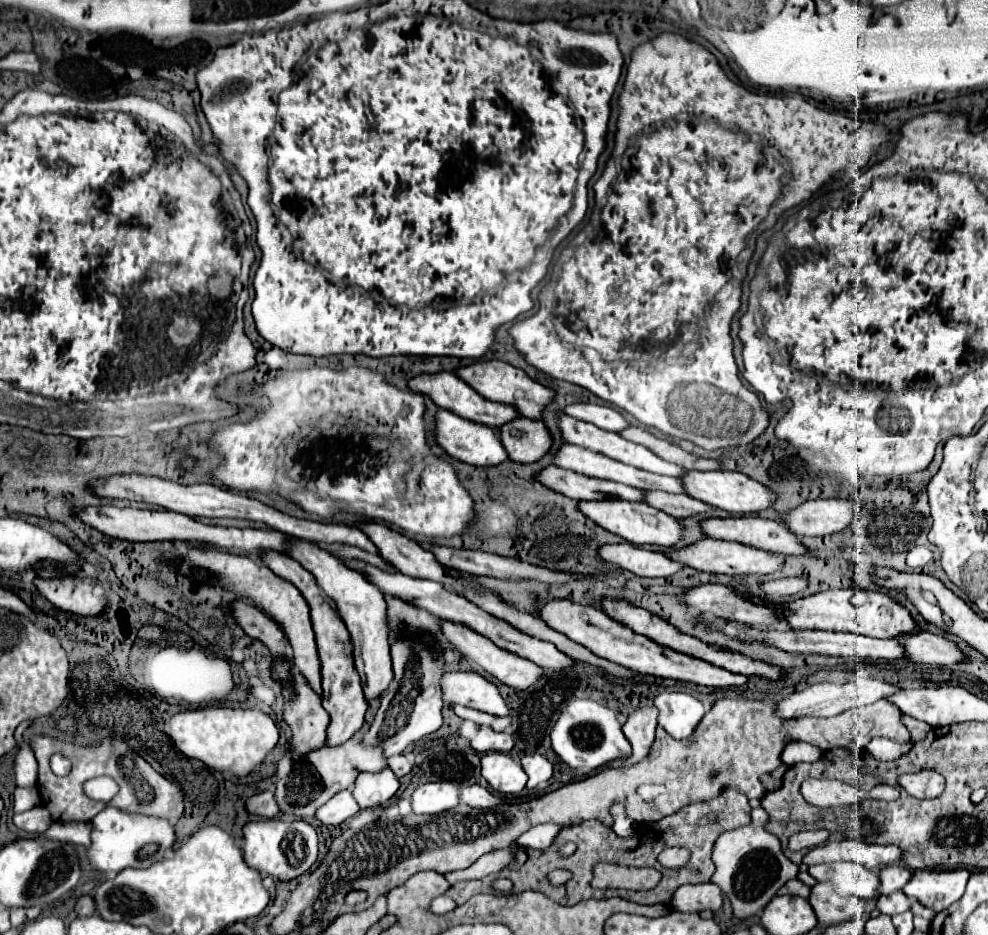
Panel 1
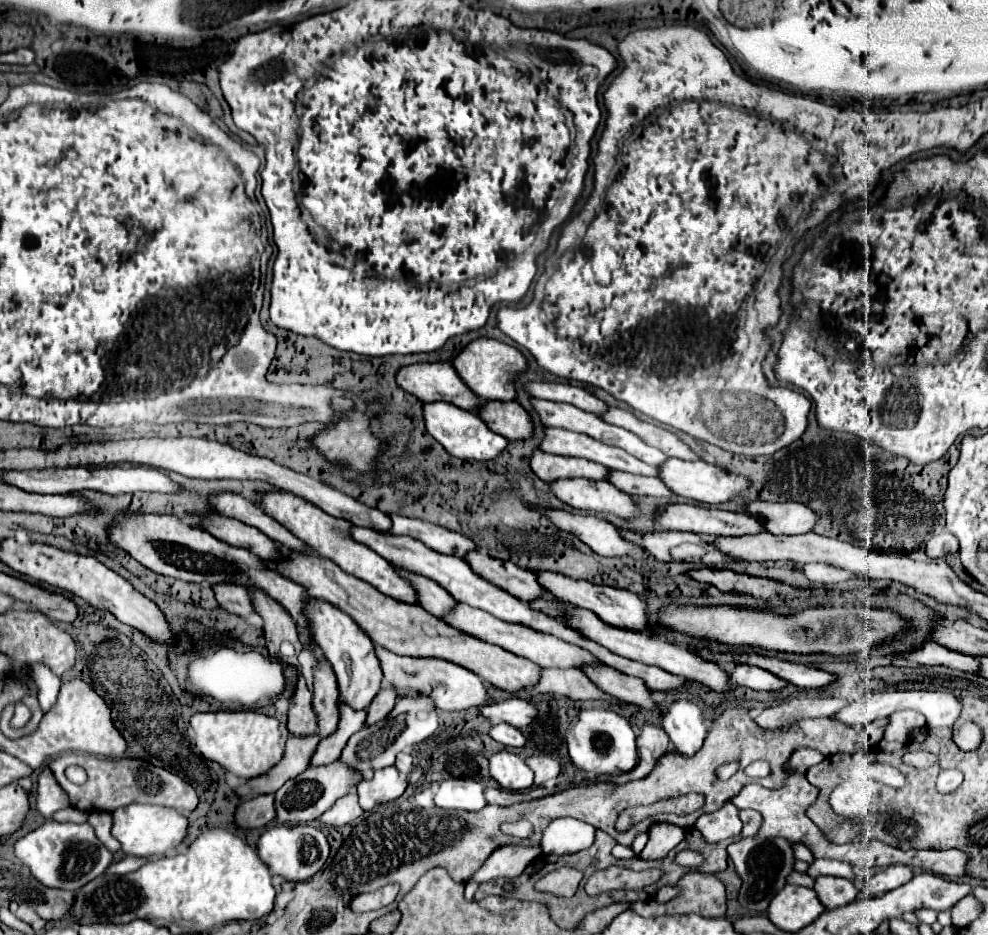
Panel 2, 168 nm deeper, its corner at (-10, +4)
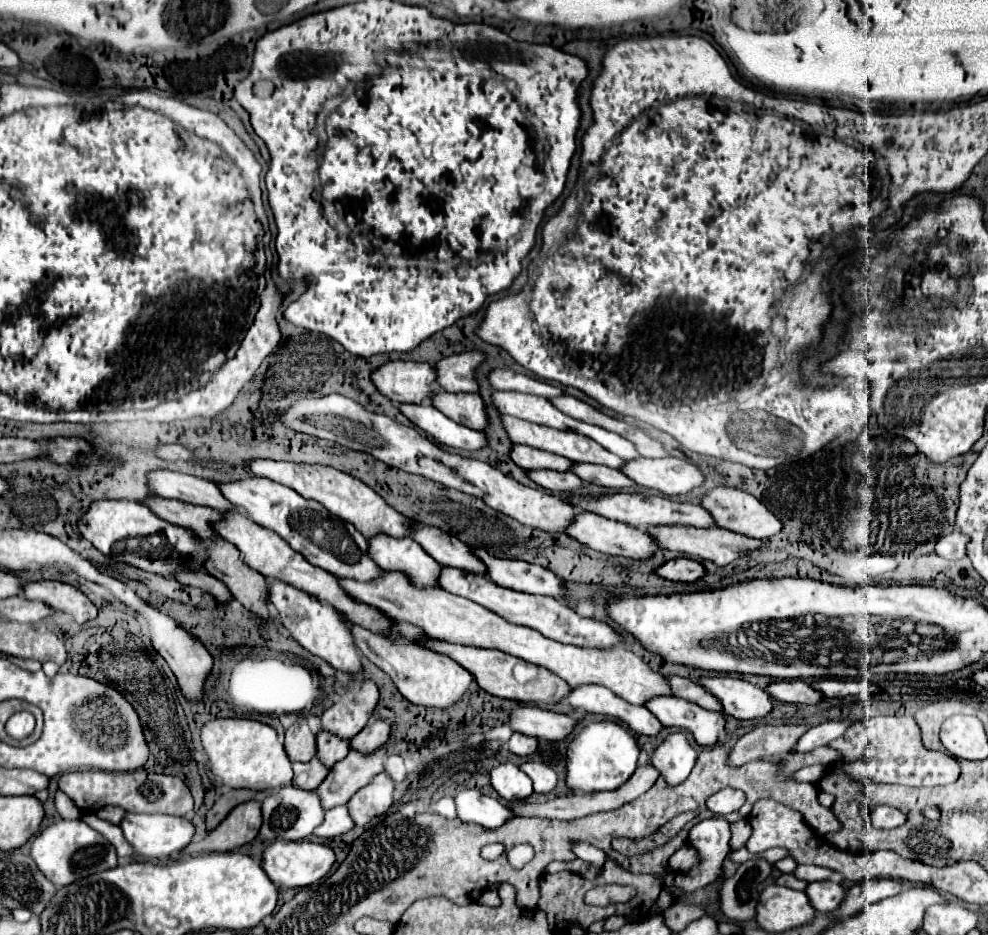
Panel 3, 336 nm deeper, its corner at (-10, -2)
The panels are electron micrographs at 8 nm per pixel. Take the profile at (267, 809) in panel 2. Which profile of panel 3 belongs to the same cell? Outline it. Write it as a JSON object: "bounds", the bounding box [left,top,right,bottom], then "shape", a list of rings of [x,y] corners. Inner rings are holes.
{"bounds":[195,801,261,851],"shape":[[[245,801],[237,805],[217,829],[195,845],[195,851],[233,851],[251,843],[261,827],[261,803]]]}

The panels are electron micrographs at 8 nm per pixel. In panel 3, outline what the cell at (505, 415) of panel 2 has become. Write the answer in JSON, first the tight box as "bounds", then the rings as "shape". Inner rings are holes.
{"bounds":[429,391,487,431],"shape":[[[437,391],[437,393],[433,393],[433,397],[429,401],[449,419],[453,419],[469,429],[483,431],[487,425],[485,411],[483,411],[483,399],[477,393]]]}

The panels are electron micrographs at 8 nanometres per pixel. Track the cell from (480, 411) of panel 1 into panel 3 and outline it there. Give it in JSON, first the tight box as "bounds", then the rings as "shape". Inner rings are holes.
{"bounds":[371,361,435,403],"shape":[[[387,361],[371,371],[371,381],[395,403],[421,403],[435,391],[435,371],[429,363]]]}

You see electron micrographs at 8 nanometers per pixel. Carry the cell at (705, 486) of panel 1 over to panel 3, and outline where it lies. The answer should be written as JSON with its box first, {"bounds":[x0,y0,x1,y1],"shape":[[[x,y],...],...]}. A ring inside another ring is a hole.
{"bounds":[621,457,703,495],"shape":[[[637,457],[633,461],[625,461],[621,473],[629,475],[637,485],[657,489],[665,495],[681,495],[703,483],[703,475],[693,463],[677,457]]]}

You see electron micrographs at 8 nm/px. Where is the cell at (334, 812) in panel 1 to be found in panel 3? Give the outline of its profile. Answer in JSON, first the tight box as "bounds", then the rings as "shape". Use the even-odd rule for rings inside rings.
{"bounds":[313,805,353,839],"shape":[[[341,805],[341,807],[333,807],[333,809],[329,809],[325,813],[325,821],[313,831],[313,835],[329,839],[329,837],[343,835],[349,829],[353,829],[353,821],[351,821],[351,817],[347,813],[347,807]]]}

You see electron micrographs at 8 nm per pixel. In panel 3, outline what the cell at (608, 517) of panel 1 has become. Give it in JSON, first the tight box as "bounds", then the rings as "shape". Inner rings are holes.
{"bounds":[529,469,581,495],"shape":[[[551,469],[529,471],[529,479],[539,483],[539,487],[543,487],[547,491],[553,491],[553,493],[559,493],[559,495],[573,493],[577,487],[581,487],[581,479],[577,475],[557,473],[557,471],[551,471]]]}

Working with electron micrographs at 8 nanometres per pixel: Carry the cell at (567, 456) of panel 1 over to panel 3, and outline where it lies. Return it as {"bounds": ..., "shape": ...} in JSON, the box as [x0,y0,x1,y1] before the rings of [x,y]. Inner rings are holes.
{"bounds":[501,415,625,469],"shape":[[[501,415],[501,423],[507,431],[507,437],[513,443],[523,443],[523,445],[529,445],[529,447],[535,447],[535,449],[543,449],[543,451],[567,457],[569,461],[575,461],[575,463],[599,463],[599,465],[607,465],[607,467],[613,467],[613,469],[619,469],[625,463],[623,459],[609,453],[607,449],[603,449],[593,439],[583,437],[583,435],[573,433],[573,431],[559,431],[559,429],[553,429],[553,427],[543,427],[543,425],[537,425],[537,423],[525,421],[525,419],[517,419],[517,417],[509,417],[509,415]]]}

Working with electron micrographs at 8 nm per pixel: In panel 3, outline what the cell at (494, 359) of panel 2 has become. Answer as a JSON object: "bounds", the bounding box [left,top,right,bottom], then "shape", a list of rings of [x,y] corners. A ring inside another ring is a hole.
{"bounds":[435,353,483,393],"shape":[[[461,353],[461,355],[439,359],[435,363],[437,385],[453,393],[461,393],[461,391],[477,393],[473,369],[479,367],[481,361],[483,361],[483,353]]]}

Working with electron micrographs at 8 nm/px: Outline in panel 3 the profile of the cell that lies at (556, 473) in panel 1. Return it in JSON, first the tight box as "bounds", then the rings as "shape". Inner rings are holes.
{"bounds":[509,445,571,471],"shape":[[[513,445],[509,457],[519,465],[523,467],[525,471],[531,471],[531,469],[555,469],[555,471],[569,471],[571,467],[571,461],[567,461],[565,457],[561,455],[555,455],[555,453],[545,453],[545,451],[539,451],[539,449],[529,449],[529,445]]]}

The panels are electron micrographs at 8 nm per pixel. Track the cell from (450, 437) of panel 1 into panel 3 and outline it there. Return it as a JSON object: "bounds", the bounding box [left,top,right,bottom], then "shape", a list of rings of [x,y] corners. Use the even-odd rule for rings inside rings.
{"bounds":[397,403,487,451],"shape":[[[429,403],[397,405],[397,407],[413,425],[431,433],[435,439],[439,439],[441,443],[445,443],[449,447],[475,451],[475,449],[485,447],[485,443],[487,443],[485,435],[481,431],[473,431],[469,427],[463,427],[463,425],[451,421],[449,417],[445,417],[441,411],[437,411]]]}

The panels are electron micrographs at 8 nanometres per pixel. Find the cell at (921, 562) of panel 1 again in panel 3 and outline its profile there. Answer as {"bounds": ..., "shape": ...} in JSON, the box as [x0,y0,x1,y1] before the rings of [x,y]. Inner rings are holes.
{"bounds":[935,531,969,559],"shape":[[[953,531],[945,537],[941,537],[935,545],[937,555],[941,555],[943,559],[963,559],[967,555],[965,545],[969,543],[969,537],[965,537],[961,531]]]}

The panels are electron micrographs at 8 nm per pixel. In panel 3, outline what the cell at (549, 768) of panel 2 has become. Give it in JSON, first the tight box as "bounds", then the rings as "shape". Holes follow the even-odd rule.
{"bounds":[519,761,557,793],"shape":[[[529,761],[529,763],[519,765],[519,769],[531,777],[535,793],[551,793],[555,789],[555,785],[557,785],[555,771],[551,767],[547,767],[545,763]]]}

